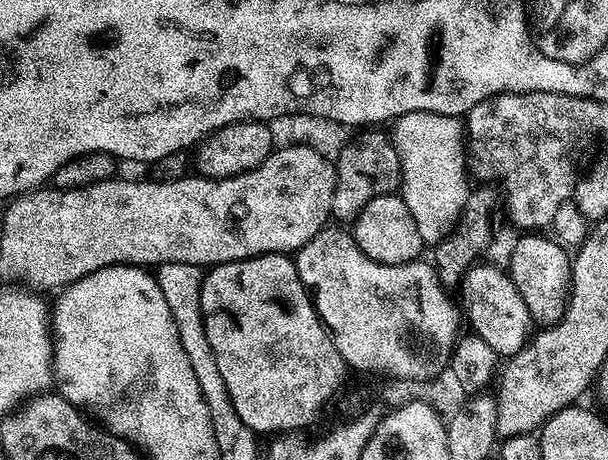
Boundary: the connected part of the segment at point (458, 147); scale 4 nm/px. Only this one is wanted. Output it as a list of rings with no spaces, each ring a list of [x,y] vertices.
[[[415,111],[414,113],[406,113],[405,115],[398,116],[391,124],[391,127],[392,131],[390,130],[390,138],[398,155],[398,161],[400,162],[400,185],[398,194],[401,199],[406,201],[406,209],[410,209],[410,213],[414,217],[414,222],[418,224],[418,234],[421,235],[424,244],[435,245],[441,243],[441,241],[451,233],[453,227],[456,226],[457,221],[459,221],[462,209],[466,205],[466,197],[470,190],[470,182],[468,183],[468,167],[464,164],[464,155],[466,159],[465,124],[455,115],[443,115],[442,113],[430,113],[429,111]]]

